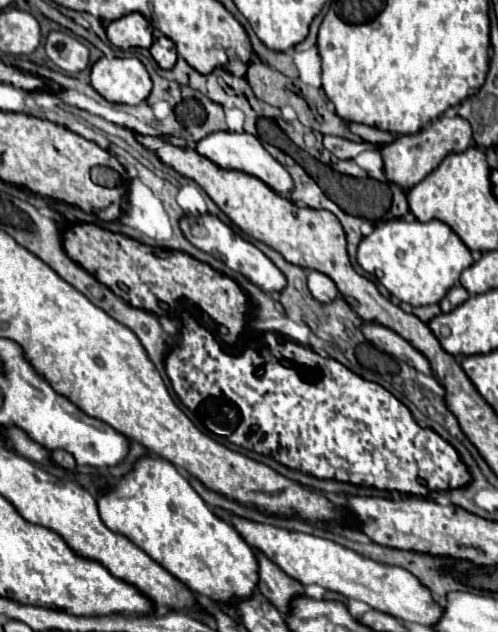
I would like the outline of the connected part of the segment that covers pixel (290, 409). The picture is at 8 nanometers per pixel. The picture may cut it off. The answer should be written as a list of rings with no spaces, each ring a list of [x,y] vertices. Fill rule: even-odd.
[[[182,312],[182,318],[180,318],[182,326],[180,326],[180,336],[178,336],[178,344],[174,346],[174,350],[168,350],[166,358],[164,358],[164,368],[166,368],[166,374],[172,382],[172,388],[176,392],[176,396],[180,398],[180,402],[190,410],[194,412],[196,416],[204,418],[204,426],[216,434],[216,436],[222,436],[226,440],[230,440],[232,444],[236,446],[242,446],[246,450],[254,450],[258,454],[264,454],[264,456],[272,456],[276,458],[276,462],[288,466],[288,468],[294,468],[294,470],[300,470],[300,472],[306,472],[306,474],[312,474],[316,478],[334,478],[334,480],[340,480],[340,482],[350,482],[350,484],[360,484],[360,486],[368,486],[368,488],[378,488],[378,490],[398,490],[402,494],[414,494],[414,496],[426,496],[430,490],[448,490],[448,488],[460,488],[460,486],[466,486],[470,482],[470,474],[464,466],[464,462],[460,460],[460,456],[456,454],[456,450],[446,442],[442,440],[434,430],[430,428],[420,428],[412,416],[410,416],[410,410],[398,400],[394,398],[386,388],[382,388],[380,384],[376,382],[368,382],[364,378],[360,378],[358,374],[350,372],[346,366],[342,366],[340,362],[332,360],[332,358],[322,358],[320,354],[316,354],[314,350],[310,350],[308,346],[300,346],[288,338],[282,338],[280,334],[274,334],[274,332],[260,332],[256,336],[256,342],[260,342],[262,348],[240,348],[238,352],[230,350],[226,344],[222,344],[220,340],[214,338],[214,334],[210,330],[206,330],[204,326],[200,326],[188,312]]]

